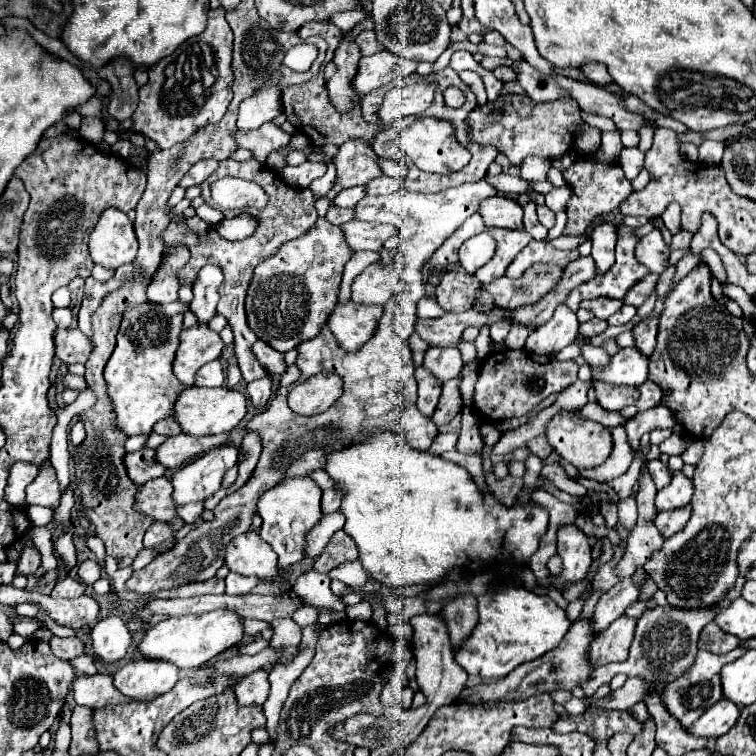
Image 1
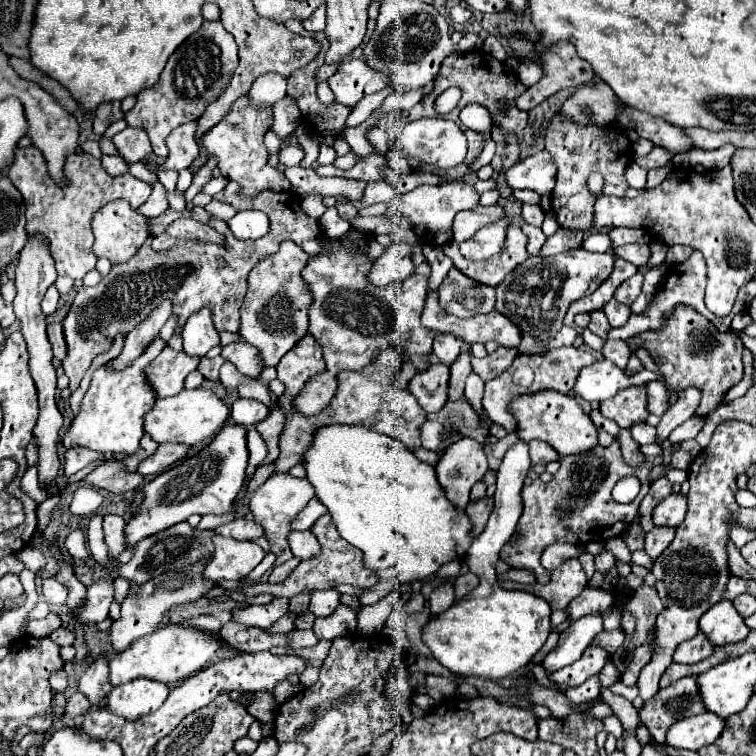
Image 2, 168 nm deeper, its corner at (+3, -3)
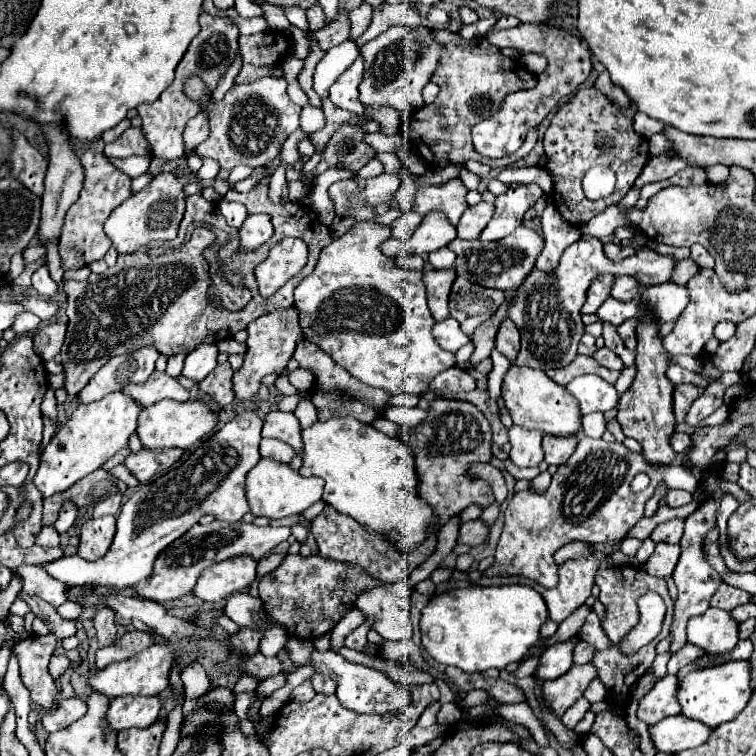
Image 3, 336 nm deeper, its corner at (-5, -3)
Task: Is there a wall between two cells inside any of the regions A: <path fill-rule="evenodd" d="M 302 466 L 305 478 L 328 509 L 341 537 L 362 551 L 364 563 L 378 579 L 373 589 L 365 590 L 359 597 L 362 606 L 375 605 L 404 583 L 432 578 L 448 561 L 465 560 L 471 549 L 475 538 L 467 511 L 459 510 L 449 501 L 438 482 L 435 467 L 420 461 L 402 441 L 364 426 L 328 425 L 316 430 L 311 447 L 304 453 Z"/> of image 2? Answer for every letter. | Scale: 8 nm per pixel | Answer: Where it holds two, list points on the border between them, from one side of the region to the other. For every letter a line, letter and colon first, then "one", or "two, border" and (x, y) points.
A: one

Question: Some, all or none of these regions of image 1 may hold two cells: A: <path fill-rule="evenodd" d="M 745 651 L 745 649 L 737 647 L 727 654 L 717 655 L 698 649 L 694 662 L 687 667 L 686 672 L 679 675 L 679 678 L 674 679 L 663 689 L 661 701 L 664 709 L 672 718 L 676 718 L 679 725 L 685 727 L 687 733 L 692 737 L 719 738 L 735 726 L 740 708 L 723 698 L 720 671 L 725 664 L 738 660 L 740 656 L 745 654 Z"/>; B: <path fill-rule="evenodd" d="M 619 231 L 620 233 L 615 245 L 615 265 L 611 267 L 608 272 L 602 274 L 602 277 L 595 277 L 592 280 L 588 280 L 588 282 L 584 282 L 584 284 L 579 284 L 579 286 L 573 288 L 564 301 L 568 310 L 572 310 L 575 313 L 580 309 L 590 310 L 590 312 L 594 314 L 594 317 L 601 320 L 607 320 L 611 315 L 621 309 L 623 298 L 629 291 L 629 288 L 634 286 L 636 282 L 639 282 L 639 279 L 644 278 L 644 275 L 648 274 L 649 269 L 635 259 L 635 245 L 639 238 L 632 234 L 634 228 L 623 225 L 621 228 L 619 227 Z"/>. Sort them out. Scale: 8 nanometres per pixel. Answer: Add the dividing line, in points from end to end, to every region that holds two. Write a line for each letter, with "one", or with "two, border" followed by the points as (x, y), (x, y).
A: two, border (723, 698), (707, 708), (685, 728)
B: two, border (622, 301), (613, 297), (601, 296), (583, 300), (579, 304), (580, 308)

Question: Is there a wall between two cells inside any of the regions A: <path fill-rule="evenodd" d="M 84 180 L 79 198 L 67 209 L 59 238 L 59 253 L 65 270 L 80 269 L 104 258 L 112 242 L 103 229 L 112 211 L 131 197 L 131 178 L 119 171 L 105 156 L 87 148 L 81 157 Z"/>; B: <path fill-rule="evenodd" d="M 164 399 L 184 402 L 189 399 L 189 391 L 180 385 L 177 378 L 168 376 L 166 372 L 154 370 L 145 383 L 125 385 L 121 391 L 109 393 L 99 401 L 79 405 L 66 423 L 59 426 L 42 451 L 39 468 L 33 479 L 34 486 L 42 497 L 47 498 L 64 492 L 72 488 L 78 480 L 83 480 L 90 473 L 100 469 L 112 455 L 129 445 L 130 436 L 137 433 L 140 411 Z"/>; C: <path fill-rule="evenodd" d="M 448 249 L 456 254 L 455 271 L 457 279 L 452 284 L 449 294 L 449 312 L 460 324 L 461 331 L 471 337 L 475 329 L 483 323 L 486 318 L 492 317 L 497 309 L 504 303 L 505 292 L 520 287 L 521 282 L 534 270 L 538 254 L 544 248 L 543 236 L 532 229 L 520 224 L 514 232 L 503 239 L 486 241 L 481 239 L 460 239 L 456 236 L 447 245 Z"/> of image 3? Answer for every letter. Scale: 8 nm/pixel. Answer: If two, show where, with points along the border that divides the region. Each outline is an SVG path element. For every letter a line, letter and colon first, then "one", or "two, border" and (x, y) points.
A: one
B: two, border (121, 391), (132, 399), (143, 407)
C: two, border (457, 276), (466, 277), (476, 284), (496, 288), (504, 292)

